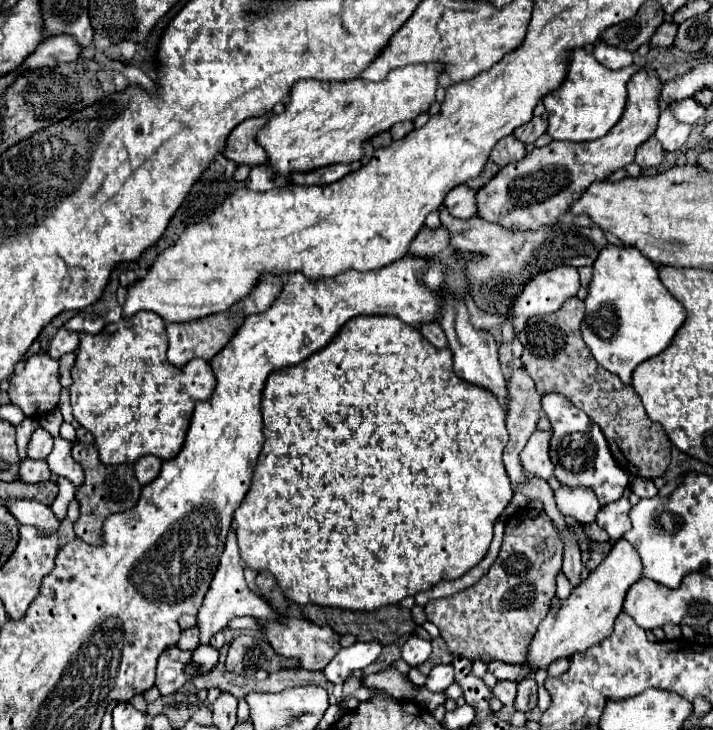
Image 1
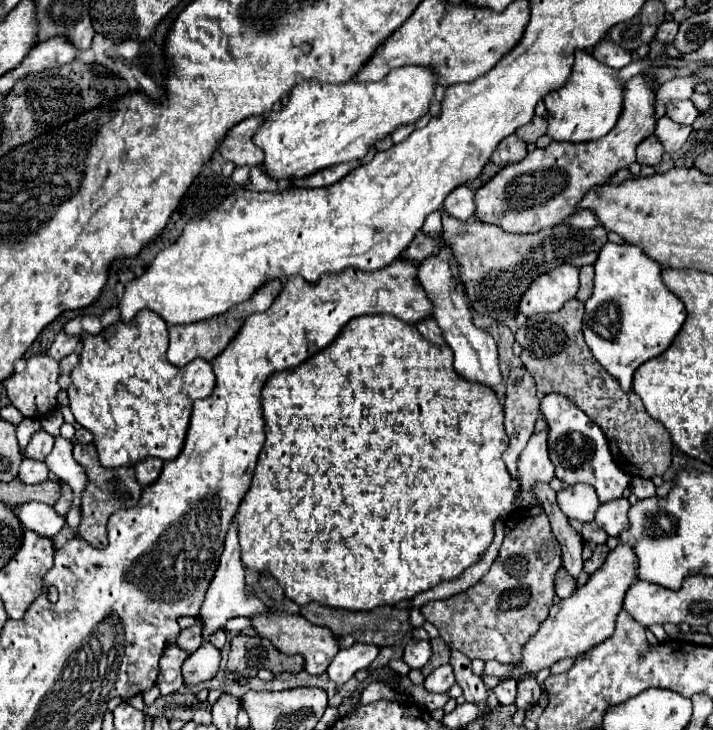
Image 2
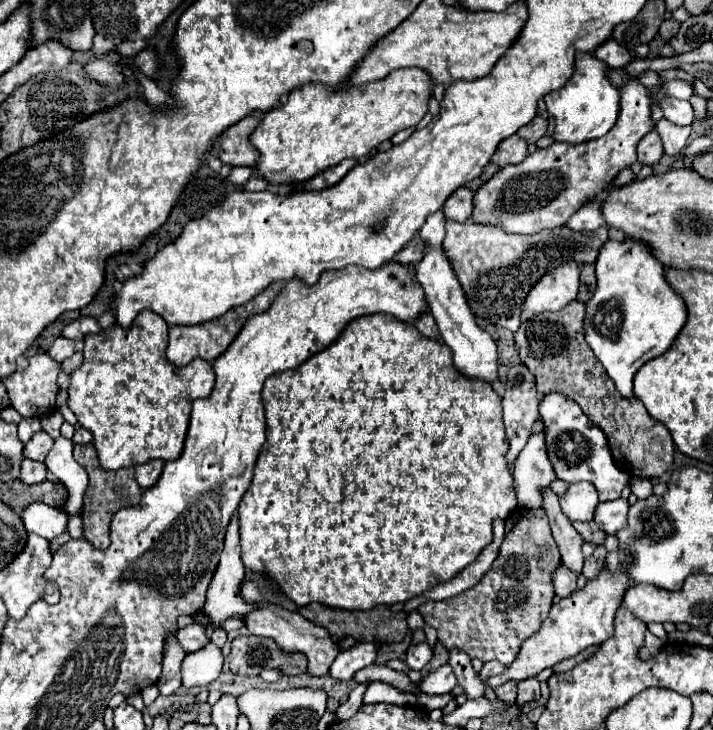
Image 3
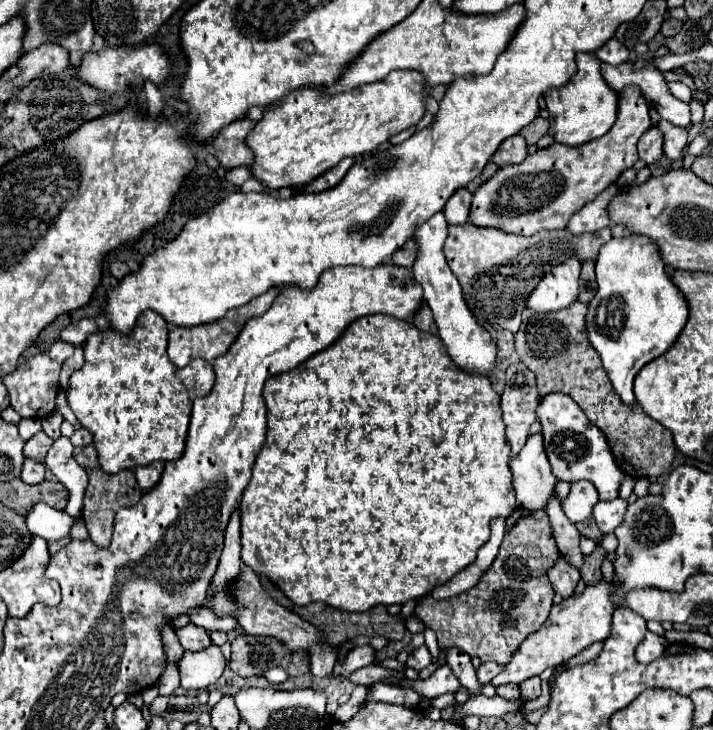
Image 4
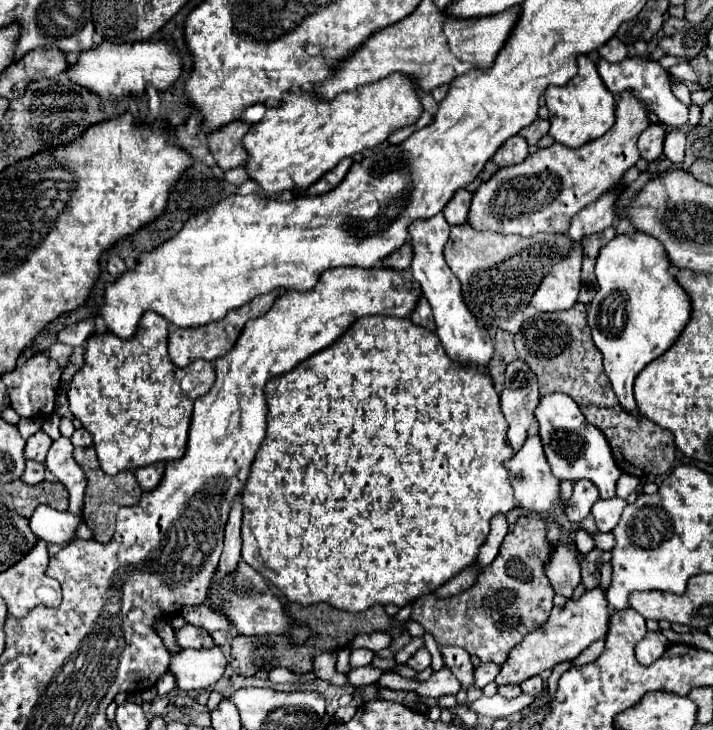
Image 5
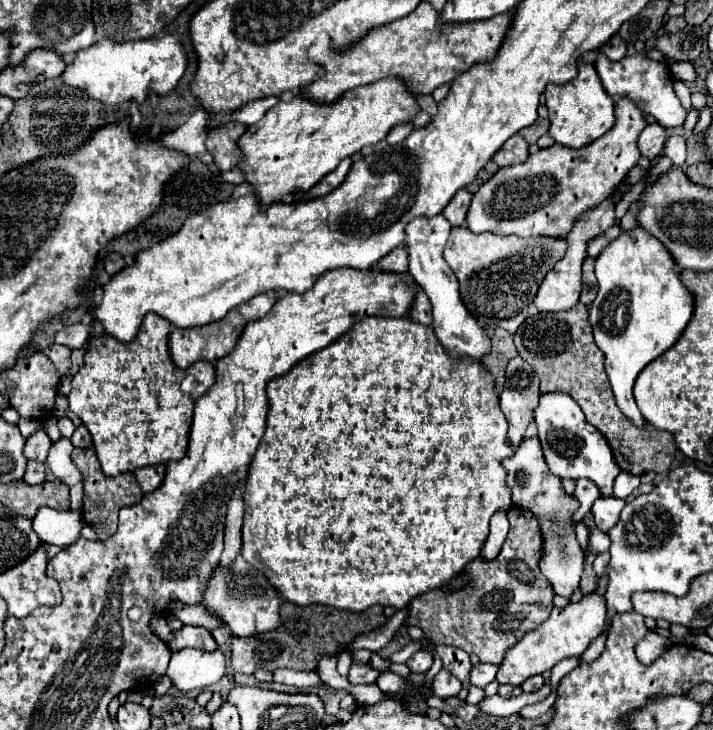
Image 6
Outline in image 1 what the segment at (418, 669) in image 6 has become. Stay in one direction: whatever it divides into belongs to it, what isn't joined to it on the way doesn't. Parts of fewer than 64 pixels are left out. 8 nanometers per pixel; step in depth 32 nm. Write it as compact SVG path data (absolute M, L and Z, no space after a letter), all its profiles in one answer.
M410 636L406 640L406 644L402 646L402 658L410 666L418 666L418 664L426 662L428 656L430 656L430 642L420 636Z

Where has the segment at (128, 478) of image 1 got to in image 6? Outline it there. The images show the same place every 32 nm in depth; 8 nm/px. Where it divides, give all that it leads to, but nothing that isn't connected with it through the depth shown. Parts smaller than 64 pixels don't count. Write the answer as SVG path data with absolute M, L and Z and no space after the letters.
M74 448L72 452L72 462L80 468L82 476L84 476L84 508L82 508L82 516L84 522L90 524L94 528L94 532L98 534L98 540L108 540L118 526L118 510L122 506L132 506L136 502L140 502L142 498L142 490L134 478L132 472L124 472L120 476L108 478L102 468L100 462L96 458L94 448Z

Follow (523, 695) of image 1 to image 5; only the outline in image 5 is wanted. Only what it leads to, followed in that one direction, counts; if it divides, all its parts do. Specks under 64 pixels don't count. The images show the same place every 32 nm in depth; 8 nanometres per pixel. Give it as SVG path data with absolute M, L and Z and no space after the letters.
M532 676L532 678L524 680L524 682L520 684L520 688L522 688L524 694L540 696L540 694L542 694L542 678L540 678L540 676Z

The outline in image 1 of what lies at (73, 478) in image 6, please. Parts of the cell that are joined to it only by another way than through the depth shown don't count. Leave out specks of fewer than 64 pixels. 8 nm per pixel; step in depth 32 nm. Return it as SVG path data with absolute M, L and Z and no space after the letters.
M54 438L54 452L46 458L50 470L56 474L56 476L64 476L68 478L74 486L80 486L82 480L84 480L84 472L80 468L80 464L76 464L70 456L70 448L72 448L72 442L64 440L64 438Z

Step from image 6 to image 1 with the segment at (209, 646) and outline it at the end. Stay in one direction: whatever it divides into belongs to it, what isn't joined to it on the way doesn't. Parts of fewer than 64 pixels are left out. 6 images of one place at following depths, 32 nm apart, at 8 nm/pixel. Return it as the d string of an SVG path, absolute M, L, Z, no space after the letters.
M188 628L188 630L182 630L182 636L180 636L180 642L178 642L178 648L180 650L196 650L200 644L198 640L198 628Z

